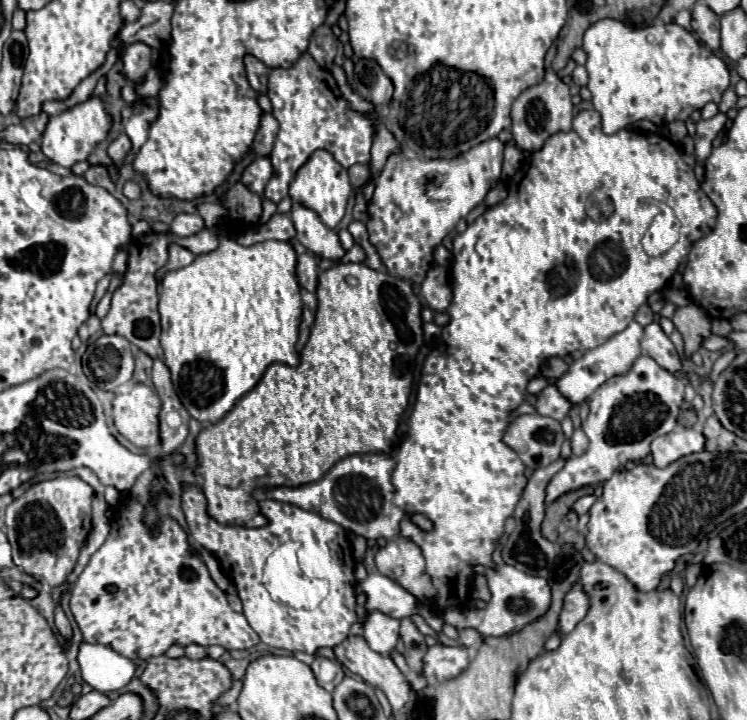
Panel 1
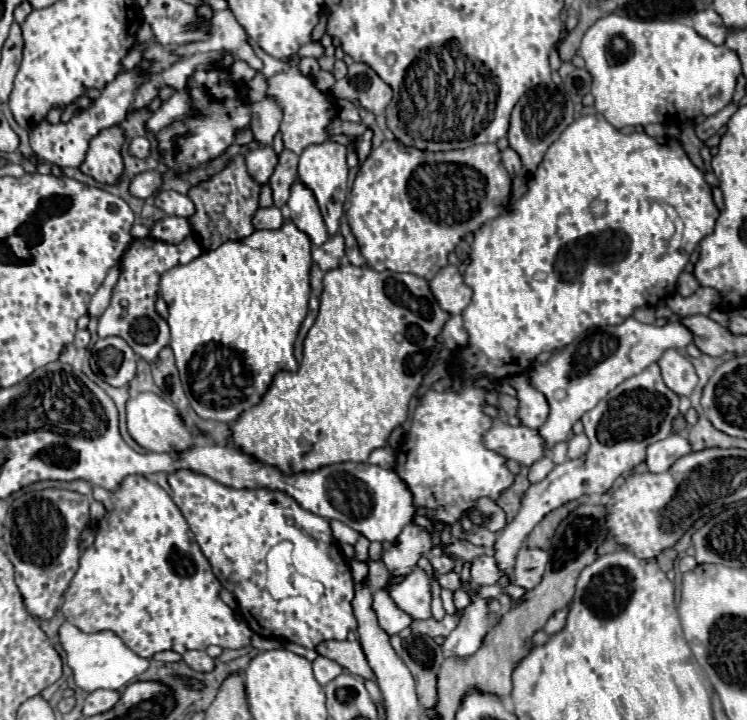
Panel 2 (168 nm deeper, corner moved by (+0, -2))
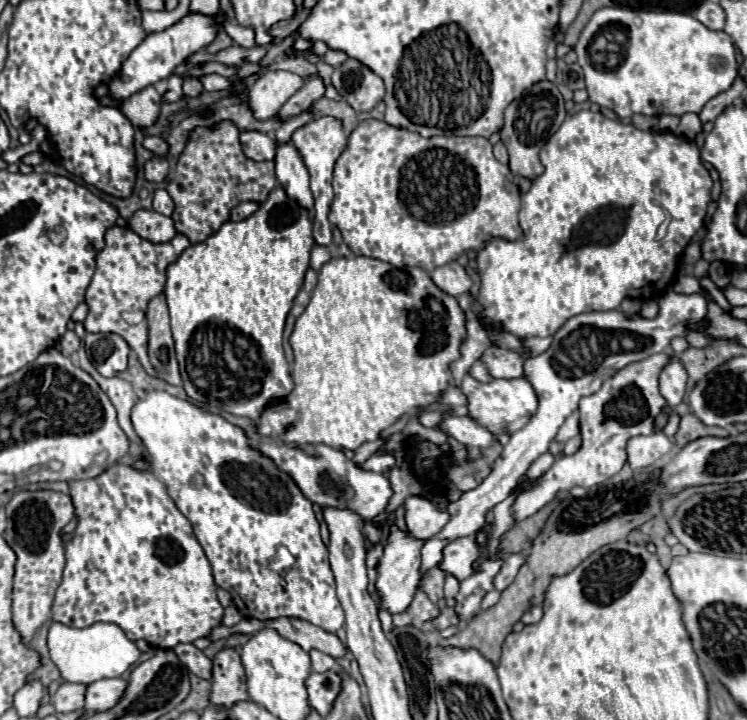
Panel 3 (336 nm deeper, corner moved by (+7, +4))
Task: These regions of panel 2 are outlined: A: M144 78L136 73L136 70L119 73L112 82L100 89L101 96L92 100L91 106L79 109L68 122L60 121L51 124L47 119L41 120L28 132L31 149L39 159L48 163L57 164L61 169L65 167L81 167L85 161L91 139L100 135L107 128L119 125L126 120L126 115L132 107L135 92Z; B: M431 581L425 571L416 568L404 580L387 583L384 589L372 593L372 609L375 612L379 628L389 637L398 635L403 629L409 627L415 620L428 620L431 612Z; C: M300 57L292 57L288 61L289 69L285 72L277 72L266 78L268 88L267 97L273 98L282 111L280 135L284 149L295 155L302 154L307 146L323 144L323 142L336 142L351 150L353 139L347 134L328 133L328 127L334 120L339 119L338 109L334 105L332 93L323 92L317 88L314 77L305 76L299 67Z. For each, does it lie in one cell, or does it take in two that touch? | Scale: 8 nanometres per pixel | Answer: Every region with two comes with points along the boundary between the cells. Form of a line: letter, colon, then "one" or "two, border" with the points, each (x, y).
A: one
B: two, border (383, 589), (388, 593), (392, 601), (413, 620)
C: one

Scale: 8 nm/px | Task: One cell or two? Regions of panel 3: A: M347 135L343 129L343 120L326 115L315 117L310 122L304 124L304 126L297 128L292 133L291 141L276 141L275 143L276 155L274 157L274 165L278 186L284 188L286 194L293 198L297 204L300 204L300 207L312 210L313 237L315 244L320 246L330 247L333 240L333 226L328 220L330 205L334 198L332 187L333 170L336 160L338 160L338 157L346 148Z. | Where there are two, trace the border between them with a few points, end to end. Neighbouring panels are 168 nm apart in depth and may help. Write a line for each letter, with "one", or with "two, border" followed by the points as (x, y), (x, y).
A: two, border (291, 141), (303, 159), (303, 164), (308, 173), (308, 185), (313, 200), (312, 209)

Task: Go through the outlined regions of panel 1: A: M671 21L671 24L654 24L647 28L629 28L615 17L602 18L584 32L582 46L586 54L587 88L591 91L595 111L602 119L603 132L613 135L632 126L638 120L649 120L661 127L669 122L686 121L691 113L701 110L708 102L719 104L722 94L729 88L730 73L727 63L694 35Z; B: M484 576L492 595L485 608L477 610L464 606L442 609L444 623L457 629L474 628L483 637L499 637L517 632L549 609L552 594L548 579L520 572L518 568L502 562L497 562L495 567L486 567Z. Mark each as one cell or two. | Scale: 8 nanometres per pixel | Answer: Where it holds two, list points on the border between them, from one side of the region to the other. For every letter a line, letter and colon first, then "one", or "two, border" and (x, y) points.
A: one
B: one

